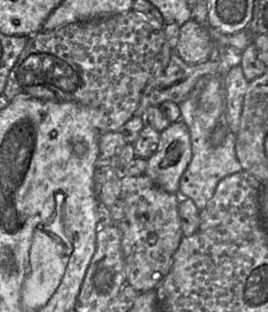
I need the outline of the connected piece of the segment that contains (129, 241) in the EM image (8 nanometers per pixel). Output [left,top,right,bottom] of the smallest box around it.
[116,175,183,293]

